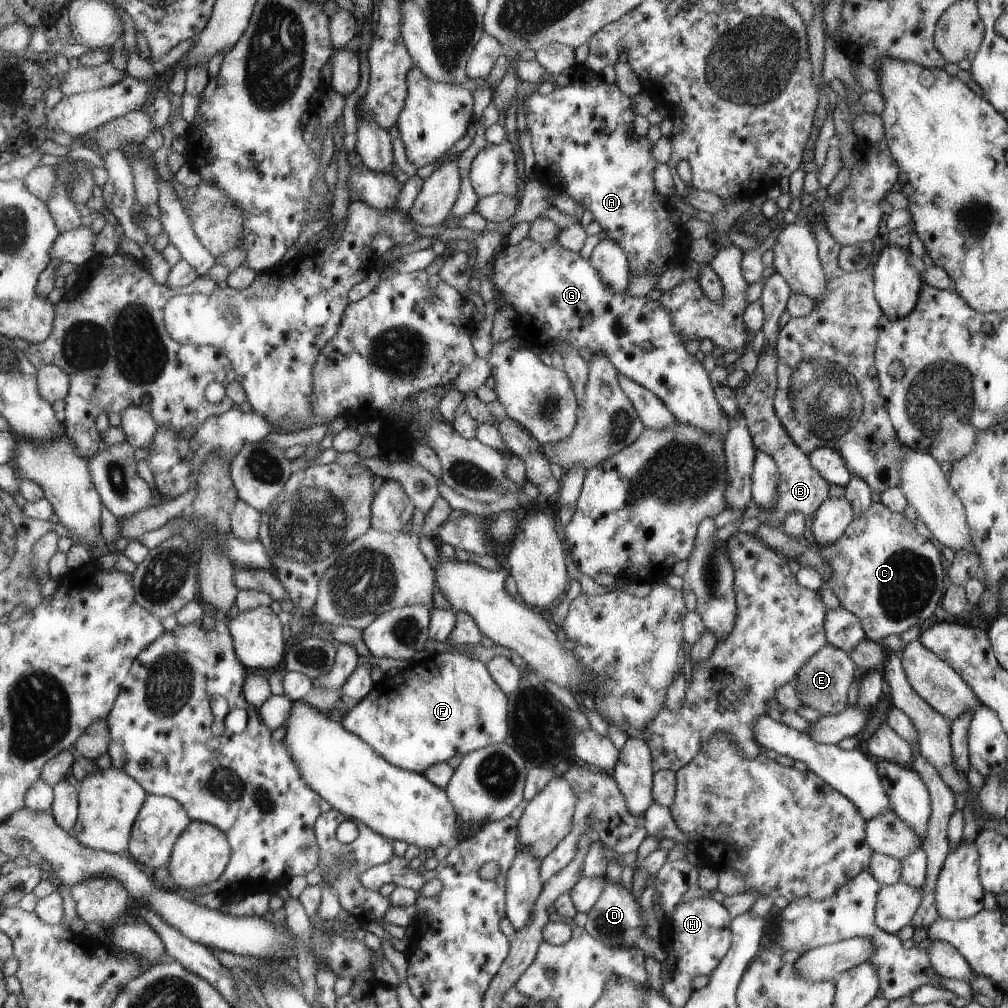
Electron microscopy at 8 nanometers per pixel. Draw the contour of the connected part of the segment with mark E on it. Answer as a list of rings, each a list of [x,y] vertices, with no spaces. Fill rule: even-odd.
[[[826,644],[799,670],[794,688],[799,702],[822,715],[835,715],[847,707],[847,690],[855,678],[854,660],[843,650]]]

